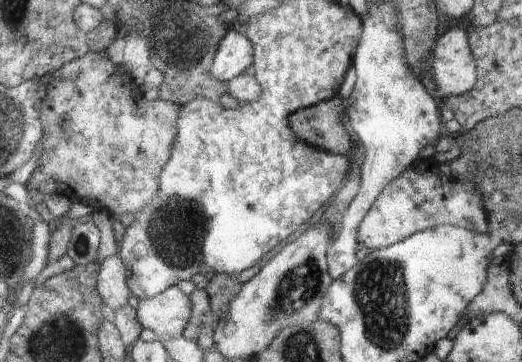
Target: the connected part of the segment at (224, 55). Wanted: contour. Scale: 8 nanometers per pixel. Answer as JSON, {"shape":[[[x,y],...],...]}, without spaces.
{"shape":[[[232,27],[222,40],[222,49],[218,49],[218,57],[214,58],[214,79],[229,82],[240,76],[253,64],[253,44],[245,36]]]}

